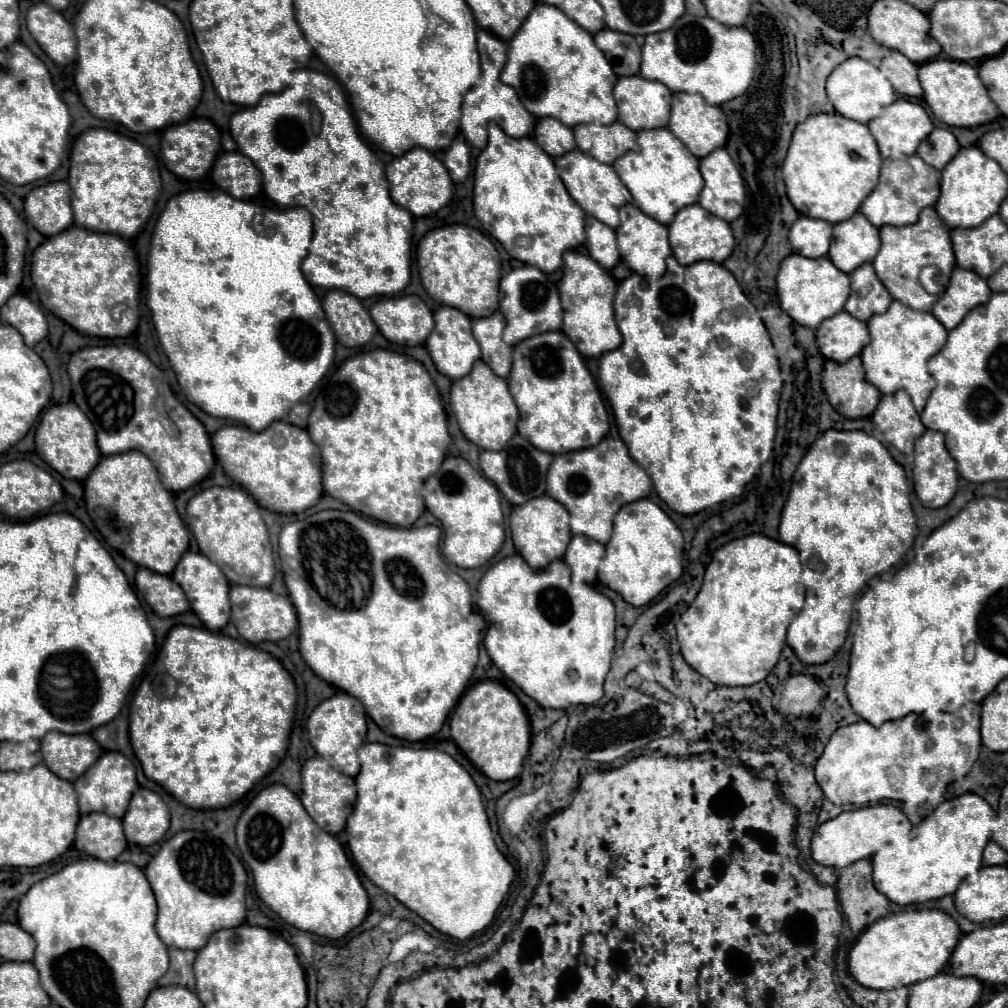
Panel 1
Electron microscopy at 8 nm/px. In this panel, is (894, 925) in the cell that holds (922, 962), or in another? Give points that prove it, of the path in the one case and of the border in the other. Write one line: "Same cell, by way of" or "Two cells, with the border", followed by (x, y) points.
Same cell, by way of (897, 946)

